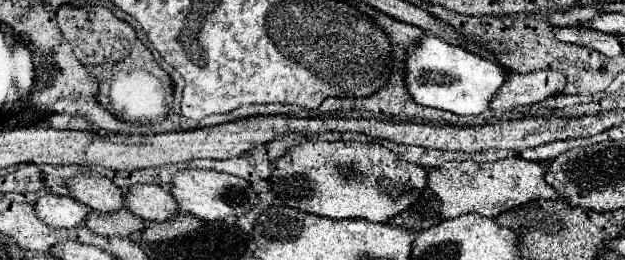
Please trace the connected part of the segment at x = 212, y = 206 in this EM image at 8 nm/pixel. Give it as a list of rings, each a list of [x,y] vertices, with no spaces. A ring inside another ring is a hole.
[[[185,168],[175,172],[171,180],[171,196],[175,204],[179,204],[181,212],[199,216],[201,220],[225,220],[231,216],[241,216],[249,212],[257,204],[257,194],[251,190],[249,182],[225,172],[215,170],[199,170],[199,168]]]

